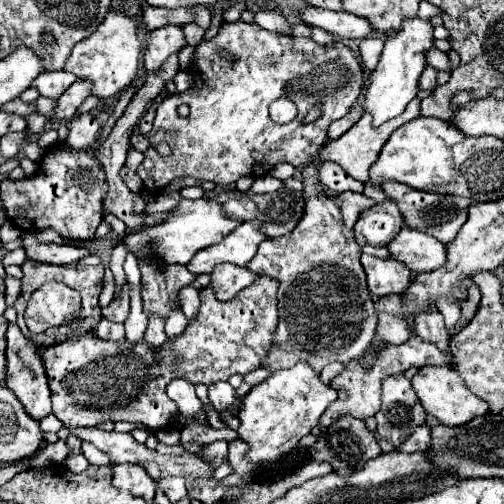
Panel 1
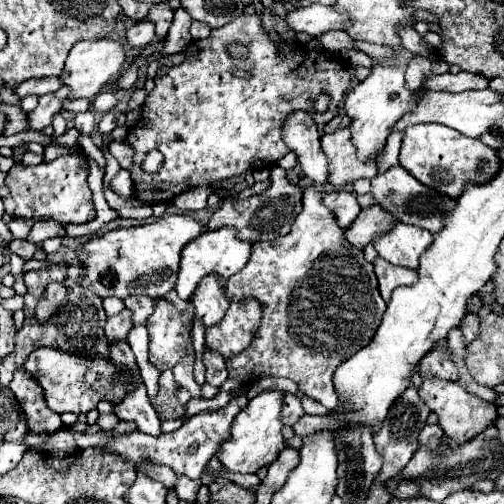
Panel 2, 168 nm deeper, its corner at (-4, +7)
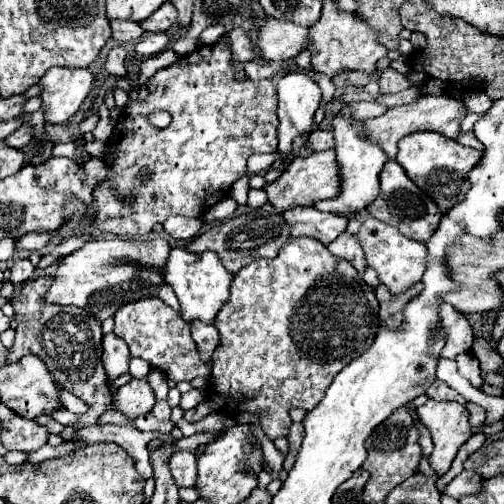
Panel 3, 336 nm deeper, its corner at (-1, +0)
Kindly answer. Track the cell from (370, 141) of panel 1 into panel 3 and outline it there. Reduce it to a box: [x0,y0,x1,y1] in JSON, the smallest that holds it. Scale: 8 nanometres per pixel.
[265,150,339,212]

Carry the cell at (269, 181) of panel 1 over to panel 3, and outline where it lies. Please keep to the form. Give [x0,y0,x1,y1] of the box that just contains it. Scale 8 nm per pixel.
[314,106,387,216]

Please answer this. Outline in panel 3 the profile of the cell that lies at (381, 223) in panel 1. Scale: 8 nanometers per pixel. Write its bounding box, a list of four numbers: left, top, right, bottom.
[327,232,367,274]

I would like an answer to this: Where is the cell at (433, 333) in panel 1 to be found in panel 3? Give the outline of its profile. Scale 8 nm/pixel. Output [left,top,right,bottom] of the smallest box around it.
[427,380,465,404]

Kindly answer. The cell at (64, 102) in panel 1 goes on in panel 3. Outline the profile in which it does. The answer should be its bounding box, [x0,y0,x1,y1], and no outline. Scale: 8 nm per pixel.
[3,124,33,148]

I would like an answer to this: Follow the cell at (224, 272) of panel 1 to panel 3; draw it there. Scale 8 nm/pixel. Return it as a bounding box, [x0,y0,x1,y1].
[191,324,219,364]

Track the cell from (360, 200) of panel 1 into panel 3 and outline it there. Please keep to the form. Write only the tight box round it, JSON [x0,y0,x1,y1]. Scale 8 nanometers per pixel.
[283,208,347,244]

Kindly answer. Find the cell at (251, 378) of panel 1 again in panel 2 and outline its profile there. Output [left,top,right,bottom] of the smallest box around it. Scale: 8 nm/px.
[72,395,248,481]

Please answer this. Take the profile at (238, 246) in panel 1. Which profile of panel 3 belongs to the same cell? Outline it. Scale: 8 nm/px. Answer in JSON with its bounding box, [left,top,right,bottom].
[161,248,233,324]

